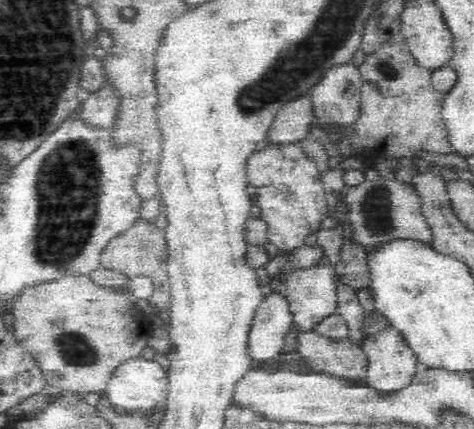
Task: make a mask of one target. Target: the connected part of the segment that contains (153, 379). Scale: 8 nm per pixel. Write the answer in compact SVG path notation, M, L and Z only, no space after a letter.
M139 356L126 360L115 369L104 392L107 394L107 398L113 406L121 406L127 412L143 413L139 412L139 410L153 410L157 404L164 403L168 397L168 369L161 359L146 360Z

